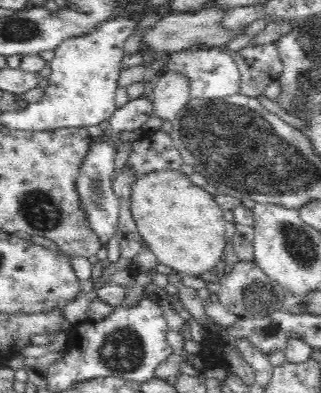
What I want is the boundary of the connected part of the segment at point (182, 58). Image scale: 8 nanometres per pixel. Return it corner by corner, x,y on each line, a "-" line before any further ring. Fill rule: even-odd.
221,47
200,48
193,51
184,49
168,55
167,71
179,73
179,76
187,78
188,84
191,85
191,98
206,98
209,101
240,92
239,68
229,50

